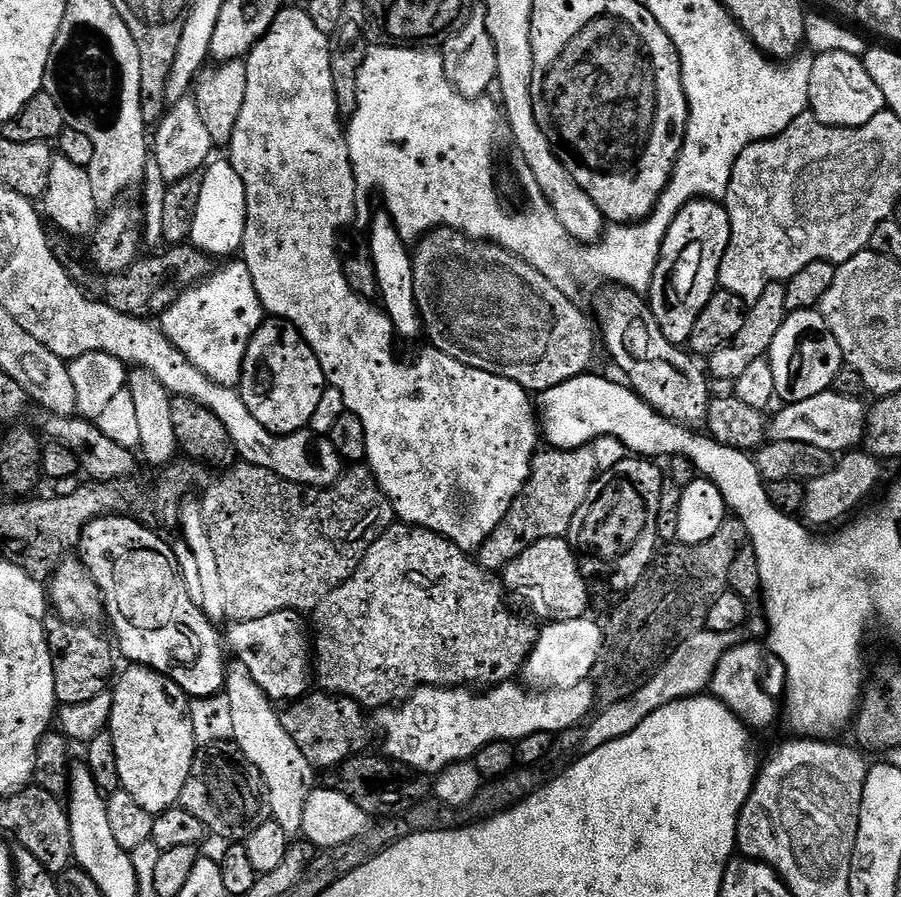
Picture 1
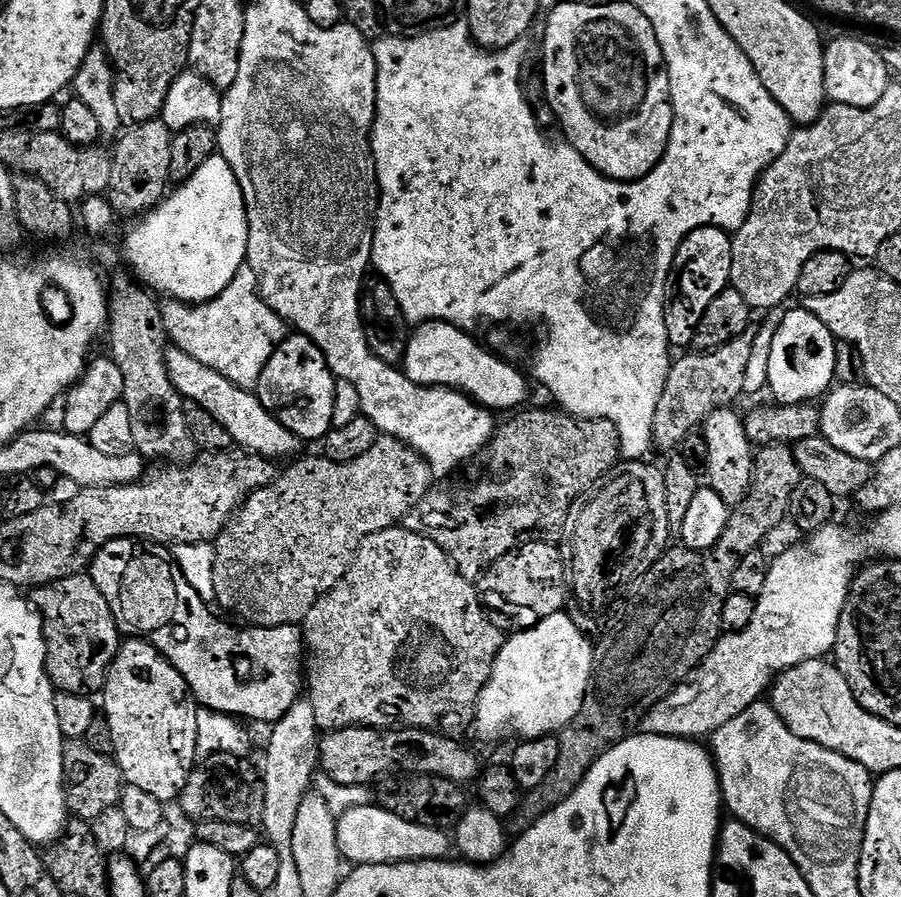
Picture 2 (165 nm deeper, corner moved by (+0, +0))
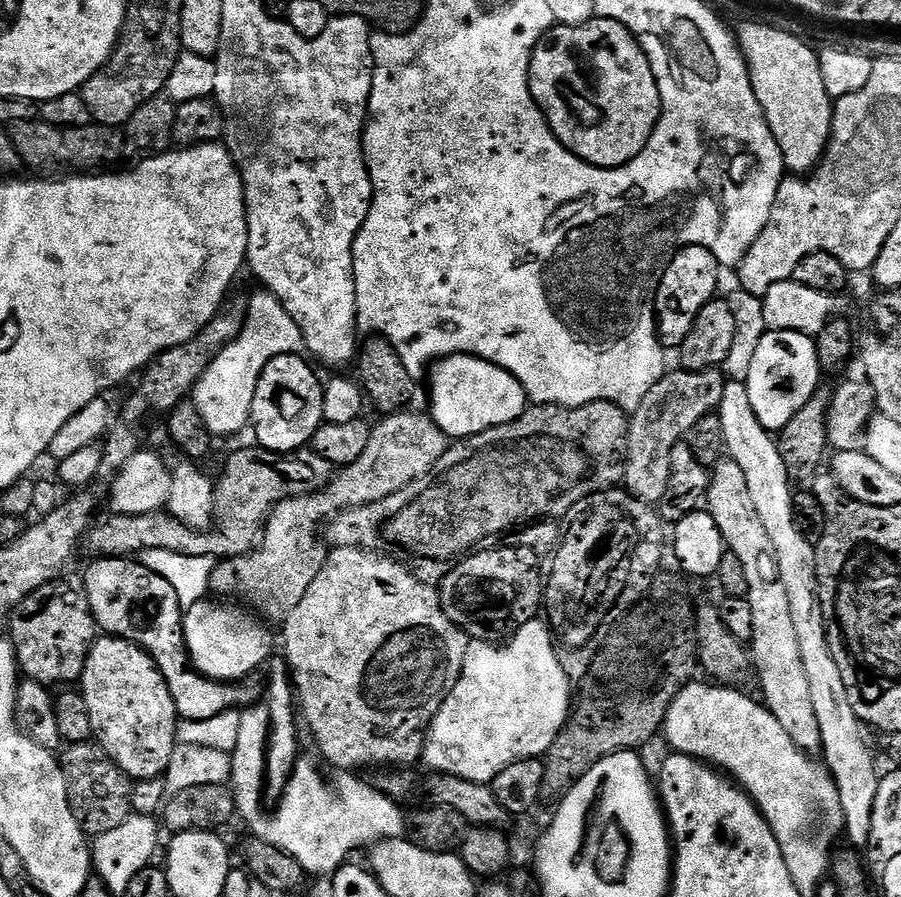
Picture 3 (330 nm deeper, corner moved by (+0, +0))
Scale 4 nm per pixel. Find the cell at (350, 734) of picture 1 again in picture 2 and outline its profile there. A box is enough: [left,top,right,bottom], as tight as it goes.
[320,728,482,786]

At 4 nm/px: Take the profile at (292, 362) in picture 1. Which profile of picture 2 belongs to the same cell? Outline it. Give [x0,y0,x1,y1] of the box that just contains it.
[254,334,337,442]

